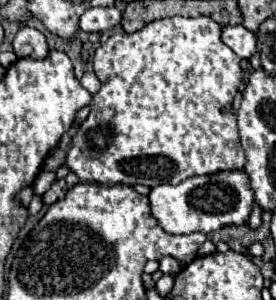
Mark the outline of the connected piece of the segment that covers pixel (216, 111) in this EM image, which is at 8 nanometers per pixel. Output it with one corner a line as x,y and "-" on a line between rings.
173,16
173,18
163,18
157,22
151,22
149,26
141,28
139,32
133,32
133,34
113,34
93,56
93,68
95,68
95,76
101,82
101,88
93,96
95,104
91,104
91,112
89,112
87,120
79,126
79,132
71,140
71,148
67,152
65,166
71,172
75,172
79,176
79,180
83,180
83,182
127,184
127,186
145,184
149,188
153,188
157,184
179,184
191,176
217,174
217,172
225,172
225,170
227,172
241,170
245,166
245,154
243,154
243,148
239,142
237,120
235,120
231,102
233,102
233,96
237,94
237,88
243,80
243,68
241,68
241,58
237,58
235,52
221,42
221,30
223,28
207,16
199,16
199,18

